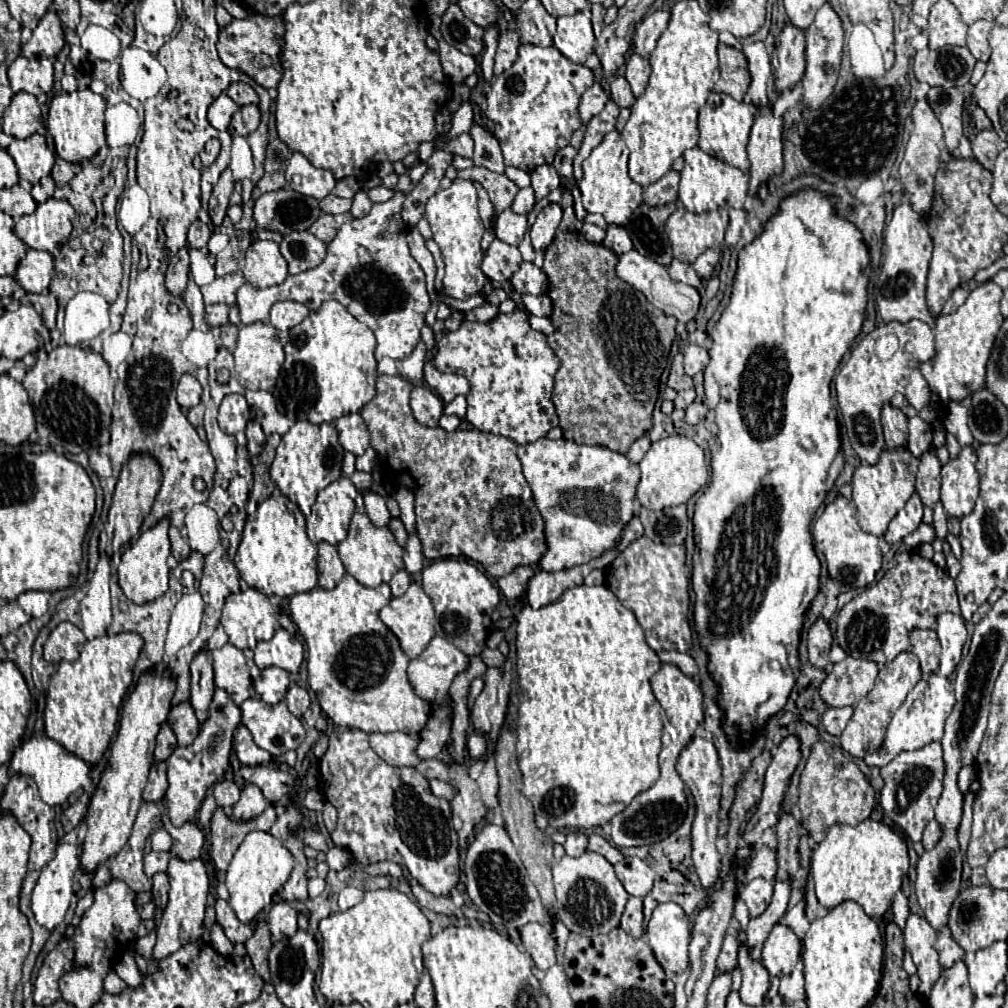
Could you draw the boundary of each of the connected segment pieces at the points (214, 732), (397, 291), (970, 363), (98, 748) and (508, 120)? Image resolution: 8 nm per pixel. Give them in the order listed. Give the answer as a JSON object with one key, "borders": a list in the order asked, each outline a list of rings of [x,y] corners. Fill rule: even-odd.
{"borders":[[[[220,688],[214,690],[210,708],[208,708],[208,718],[200,724],[200,734],[190,746],[176,746],[172,756],[166,760],[168,764],[168,816],[172,824],[180,826],[188,820],[194,820],[196,812],[200,810],[200,804],[206,796],[206,790],[214,786],[218,780],[222,780],[226,770],[230,767],[228,756],[232,752],[232,732],[240,724],[240,708],[234,704],[234,700]]],[[[396,190],[388,202],[374,204],[366,216],[342,224],[336,238],[326,248],[324,262],[316,268],[296,276],[288,274],[280,286],[270,286],[264,290],[252,284],[240,286],[238,306],[242,324],[268,324],[268,312],[278,300],[296,300],[310,310],[320,308],[326,300],[336,300],[376,334],[376,360],[384,356],[394,360],[408,358],[420,342],[424,316],[432,302],[426,292],[424,270],[412,258],[406,242],[408,226],[400,216],[402,202],[404,192]]],[[[992,280],[976,286],[966,302],[948,316],[938,316],[934,334],[936,334],[936,356],[928,362],[918,364],[916,367],[928,380],[928,386],[944,403],[960,402],[986,384],[986,362],[992,352],[994,338],[1004,322],[1000,314],[1000,298],[1002,288]]],[[[120,632],[88,640],[76,662],[62,660],[50,676],[46,698],[46,736],[62,744],[68,752],[96,764],[106,752],[120,716],[122,700],[134,678],[134,662],[144,646],[136,632]]],[[[520,44],[518,60],[512,64],[512,68],[508,68],[500,76],[492,78],[492,90],[486,96],[488,108],[484,114],[488,120],[496,122],[494,136],[502,146],[504,164],[522,168],[526,172],[532,172],[540,164],[552,164],[556,152],[560,148],[568,146],[572,132],[576,132],[582,126],[582,120],[578,116],[578,104],[580,104],[580,96],[592,84],[594,84],[592,70],[582,64],[570,62],[554,46],[542,48],[542,46],[534,46],[534,44]]]]}

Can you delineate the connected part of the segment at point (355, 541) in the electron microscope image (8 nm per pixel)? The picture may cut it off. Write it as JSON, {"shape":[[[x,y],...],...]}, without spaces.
{"shape":[[[354,514],[350,522],[350,530],[346,540],[338,544],[340,560],[350,576],[354,576],[362,586],[380,586],[382,582],[390,582],[390,578],[404,568],[402,562],[402,546],[396,542],[388,526],[374,526],[366,514]]]}

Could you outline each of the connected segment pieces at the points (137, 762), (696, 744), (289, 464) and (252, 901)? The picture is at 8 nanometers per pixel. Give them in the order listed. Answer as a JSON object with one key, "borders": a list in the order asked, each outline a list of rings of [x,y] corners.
{"borders":[[[[146,672],[144,676],[140,676],[134,692],[124,704],[120,728],[110,748],[106,770],[100,776],[98,788],[92,794],[88,812],[86,812],[88,832],[86,832],[86,838],[82,840],[80,868],[88,874],[96,872],[100,864],[114,858],[120,852],[120,848],[126,844],[132,832],[134,818],[142,804],[142,792],[148,780],[148,770],[154,760],[156,734],[160,730],[160,722],[164,722],[170,712],[172,692],[174,692],[174,684],[166,672],[162,676],[152,676],[152,672]]],[[[694,736],[690,740],[690,744],[684,748],[684,752],[680,754],[676,770],[678,770],[680,778],[684,780],[684,784],[690,788],[694,802],[696,802],[696,818],[692,824],[694,868],[700,876],[702,886],[712,888],[720,874],[720,852],[716,850],[716,838],[718,838],[718,808],[720,808],[720,782],[722,782],[720,760],[718,760],[718,752],[716,752],[714,744],[700,736]]],[[[298,420],[284,436],[276,450],[276,458],[270,466],[270,478],[282,490],[282,494],[296,502],[300,510],[310,516],[310,508],[316,502],[316,494],[330,482],[342,476],[342,446],[338,442],[338,432],[334,424],[312,424],[308,420]]],[[[250,832],[244,842],[238,846],[228,872],[226,872],[226,886],[230,892],[230,908],[236,912],[238,920],[248,924],[252,922],[262,908],[266,908],[272,902],[272,896],[286,884],[294,870],[294,856],[288,852],[288,848],[282,846],[282,842],[272,836],[270,832]]]]}

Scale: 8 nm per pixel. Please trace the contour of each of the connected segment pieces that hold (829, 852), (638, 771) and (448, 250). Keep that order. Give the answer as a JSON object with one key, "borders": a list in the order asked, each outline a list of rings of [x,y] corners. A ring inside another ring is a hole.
{"borders":[[[[864,820],[858,826],[834,824],[812,852],[810,874],[816,884],[818,902],[824,908],[854,900],[870,918],[878,920],[890,908],[894,894],[902,886],[902,878],[908,874],[908,848],[906,842],[882,822]]],[[[576,586],[564,592],[564,596],[548,604],[540,610],[534,610],[530,606],[524,606],[518,614],[518,626],[516,626],[516,672],[518,672],[518,684],[520,684],[520,708],[518,708],[518,764],[524,776],[524,794],[532,800],[534,812],[538,816],[544,816],[552,828],[594,828],[604,826],[612,820],[612,816],[620,814],[636,794],[648,790],[660,776],[658,770],[658,754],[660,754],[660,738],[662,738],[662,708],[650,688],[650,678],[660,670],[662,662],[652,648],[648,648],[644,640],[644,632],[634,616],[632,610],[624,608],[620,600],[612,594],[606,586]]],[[[454,178],[450,188],[438,190],[432,198],[428,198],[424,218],[428,220],[432,228],[432,234],[434,234],[432,238],[440,246],[442,258],[446,264],[442,292],[456,300],[468,300],[470,296],[480,294],[484,288],[484,278],[486,278],[480,268],[480,262],[482,262],[480,240],[484,234],[484,226],[478,216],[474,184],[464,178]]]]}

